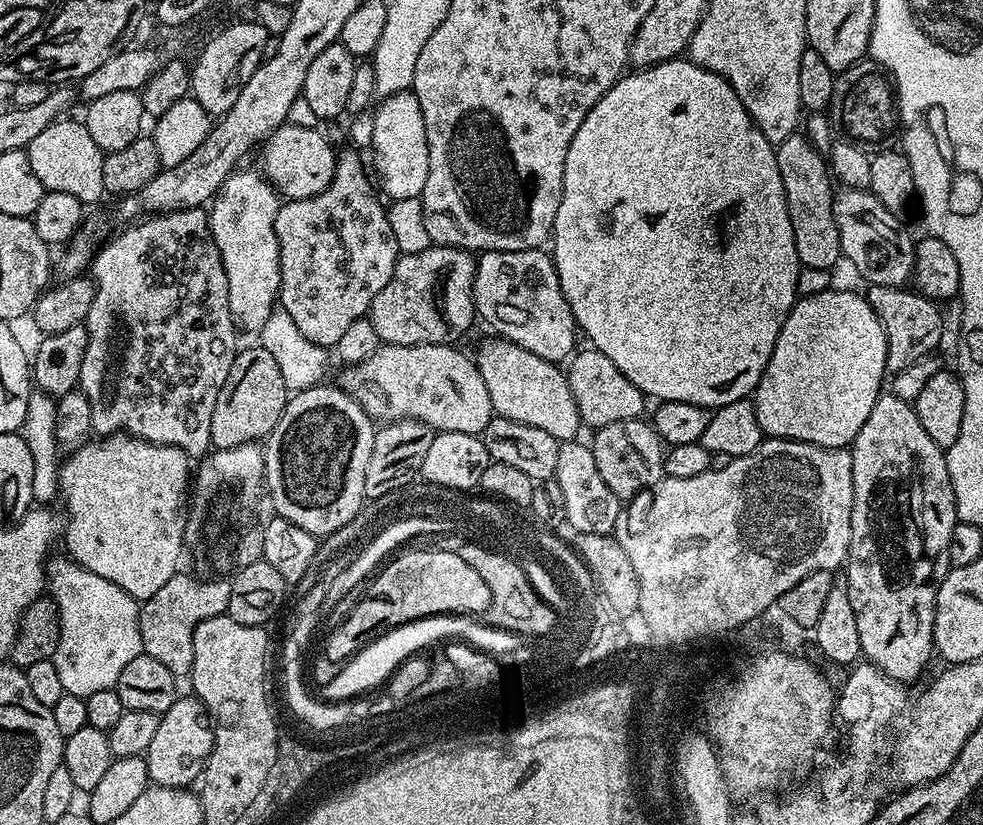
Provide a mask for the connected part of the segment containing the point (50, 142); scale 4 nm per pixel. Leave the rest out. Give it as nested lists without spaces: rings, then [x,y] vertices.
[[[61,118],[55,120],[42,134],[36,135],[34,142],[27,146],[30,167],[38,182],[42,182],[45,192],[57,192],[58,194],[71,194],[78,198],[86,206],[96,204],[106,196],[104,183],[102,182],[102,166],[105,153],[90,138],[90,130],[79,119],[68,120]]]

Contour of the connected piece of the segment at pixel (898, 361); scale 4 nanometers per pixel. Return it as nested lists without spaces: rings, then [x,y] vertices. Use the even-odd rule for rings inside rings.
[[[868,284],[866,295],[874,314],[882,322],[886,330],[886,362],[888,372],[895,374],[906,370],[923,356],[933,355],[944,336],[944,316],[940,313],[941,305],[937,301],[921,296],[919,292],[908,286],[895,288],[881,284]]]

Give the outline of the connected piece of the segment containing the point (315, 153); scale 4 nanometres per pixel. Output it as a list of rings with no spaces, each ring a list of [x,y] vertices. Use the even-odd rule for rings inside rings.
[[[286,122],[282,127],[275,128],[272,135],[263,141],[264,177],[284,200],[310,198],[314,194],[322,194],[322,190],[330,186],[336,173],[338,152],[332,149],[331,142],[320,131],[319,127],[307,128]]]

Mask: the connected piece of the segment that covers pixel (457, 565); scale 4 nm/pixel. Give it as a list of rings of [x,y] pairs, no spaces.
[[[456,550],[449,552],[404,552],[397,560],[389,559],[379,571],[384,575],[384,588],[376,588],[376,594],[382,594],[388,602],[376,610],[376,626],[384,633],[392,628],[408,624],[411,620],[424,620],[427,616],[441,614],[483,614],[490,606],[490,586],[482,582],[474,566],[466,566],[458,558]]]

